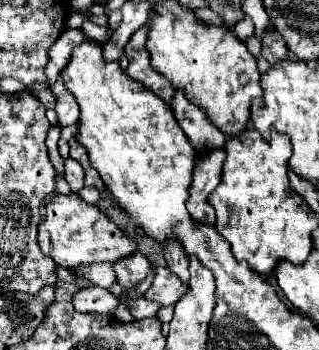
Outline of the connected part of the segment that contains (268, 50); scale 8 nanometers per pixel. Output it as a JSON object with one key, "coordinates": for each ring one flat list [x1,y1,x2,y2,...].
{"coordinates":[[271,30,269,36,261,42,263,46,263,58,267,58,267,62,273,66,281,60,287,60,287,46,285,46,285,40,281,40,281,36]]}

